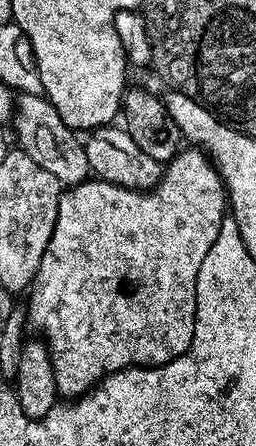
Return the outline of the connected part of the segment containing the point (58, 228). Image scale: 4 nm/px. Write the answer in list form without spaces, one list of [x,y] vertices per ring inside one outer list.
[[[198,148],[180,149],[173,161],[166,163],[163,178],[150,192],[130,190],[124,186],[98,180],[88,180],[64,189],[63,199],[59,202],[57,224],[53,228],[53,236],[45,248],[45,256],[41,256],[41,268],[30,287],[31,299],[25,302],[30,325],[43,330],[42,337],[46,341],[48,352],[51,353],[55,388],[64,399],[74,400],[86,394],[102,378],[115,374],[118,370],[128,370],[131,366],[144,368],[163,366],[166,362],[172,362],[175,358],[186,355],[187,349],[195,338],[197,272],[201,272],[201,260],[209,256],[209,248],[213,248],[213,240],[217,240],[217,232],[221,232],[221,224],[228,210],[229,203],[223,179],[219,177],[219,172],[215,169],[210,157]]]

